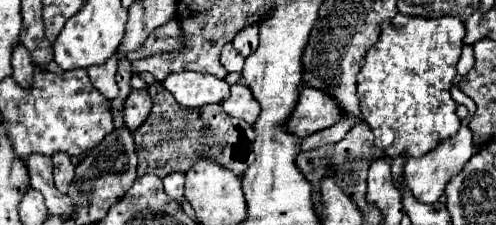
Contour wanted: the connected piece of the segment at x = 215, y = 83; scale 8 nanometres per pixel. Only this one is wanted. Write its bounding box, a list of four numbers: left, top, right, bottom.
[162,72,230,108]

